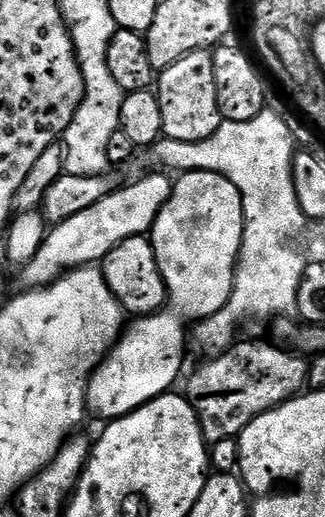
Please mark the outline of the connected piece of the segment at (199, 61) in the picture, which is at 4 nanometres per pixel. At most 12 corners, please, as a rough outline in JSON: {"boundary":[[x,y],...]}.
{"boundary":[[195,50],[159,71],[163,137],[221,124],[214,60]]}

